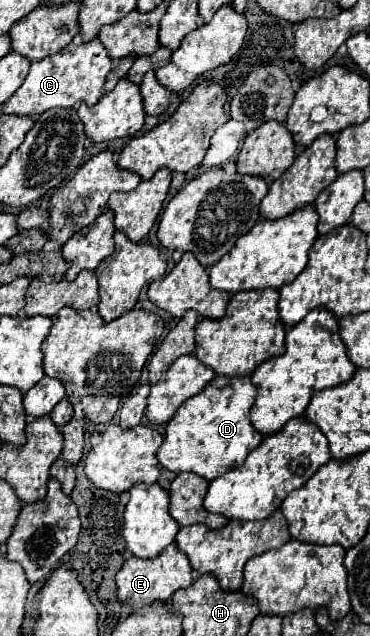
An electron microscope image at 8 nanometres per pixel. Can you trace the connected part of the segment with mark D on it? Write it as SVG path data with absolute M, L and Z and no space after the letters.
M232 380L230 386L206 386L194 398L188 398L174 418L166 424L164 444L156 452L158 462L170 472L194 472L206 480L214 480L224 472L244 464L246 456L262 442L262 434L250 422L250 408L256 388L244 380Z

